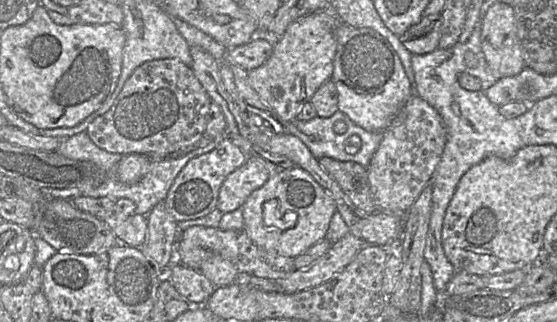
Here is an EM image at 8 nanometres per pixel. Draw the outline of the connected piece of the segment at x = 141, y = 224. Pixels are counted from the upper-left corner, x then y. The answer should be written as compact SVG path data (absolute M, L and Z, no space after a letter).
M115 213L102 218L114 232L119 243L139 247L145 243L147 236L147 216L134 213L127 218L117 218Z

